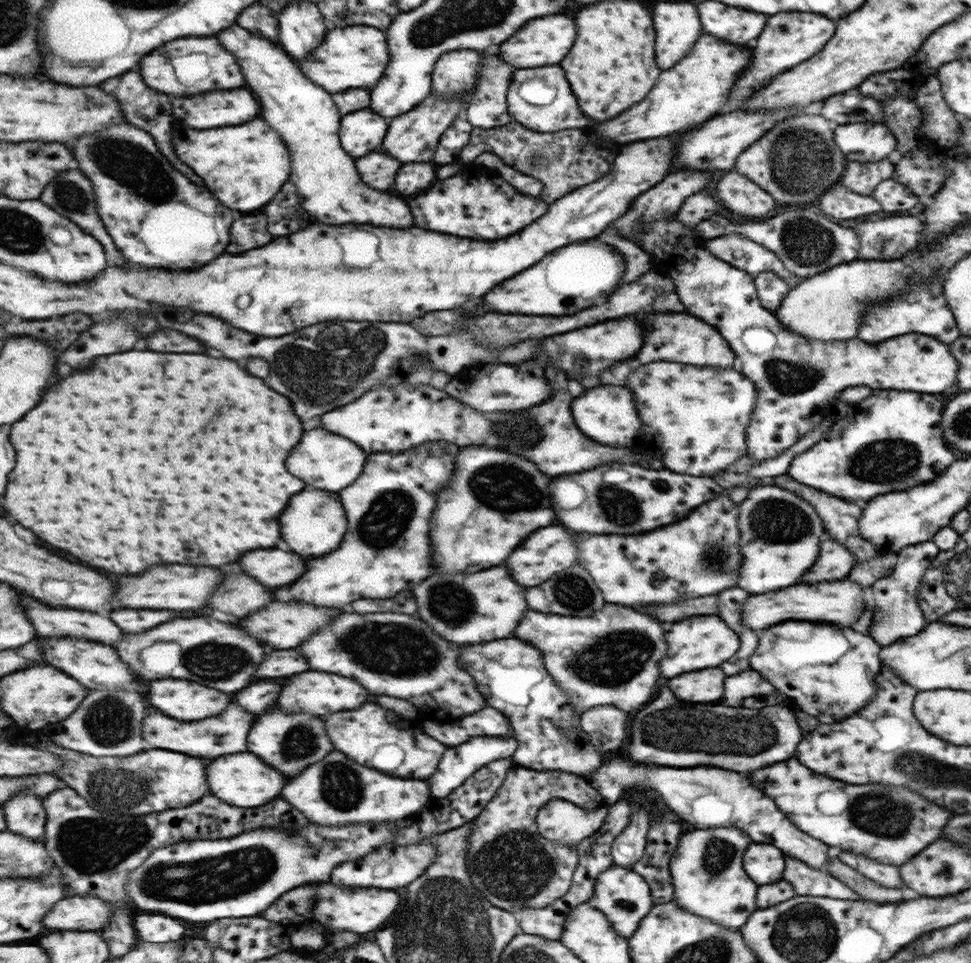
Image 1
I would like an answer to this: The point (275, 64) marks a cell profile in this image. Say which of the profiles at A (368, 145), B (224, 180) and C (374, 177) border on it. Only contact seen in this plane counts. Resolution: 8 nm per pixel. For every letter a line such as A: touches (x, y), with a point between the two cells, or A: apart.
A: touches (341, 141)
B: touches (283, 142)
C: touches (364, 180)

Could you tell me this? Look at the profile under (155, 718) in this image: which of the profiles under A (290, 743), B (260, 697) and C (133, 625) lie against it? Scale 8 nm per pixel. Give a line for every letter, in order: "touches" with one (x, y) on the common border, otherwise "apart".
A: touches (249, 733)
B: touches (244, 708)
C: apart

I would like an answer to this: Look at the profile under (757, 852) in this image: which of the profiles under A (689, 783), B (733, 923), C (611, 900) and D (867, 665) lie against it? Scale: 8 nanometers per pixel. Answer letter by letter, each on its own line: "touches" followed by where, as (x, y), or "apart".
A: touches (771, 844)
B: touches (744, 868)
C: apart
D: apart

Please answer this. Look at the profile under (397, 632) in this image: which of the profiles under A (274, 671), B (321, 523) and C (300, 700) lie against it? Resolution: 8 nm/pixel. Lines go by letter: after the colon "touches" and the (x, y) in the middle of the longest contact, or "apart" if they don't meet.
A: touches (305, 658)
B: apart
C: touches (345, 676)

